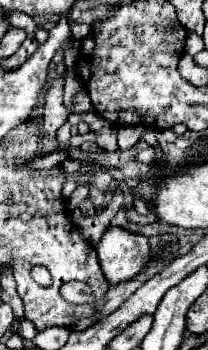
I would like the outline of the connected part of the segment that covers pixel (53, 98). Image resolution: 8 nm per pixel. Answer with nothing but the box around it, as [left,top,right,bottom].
[40,76,70,156]

